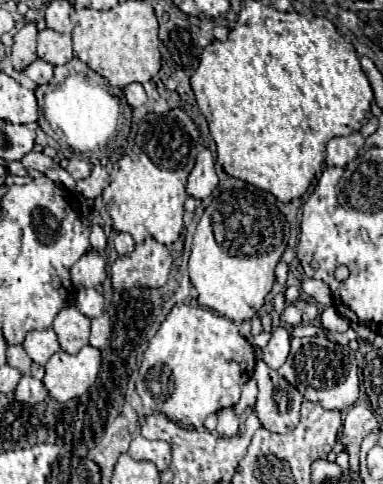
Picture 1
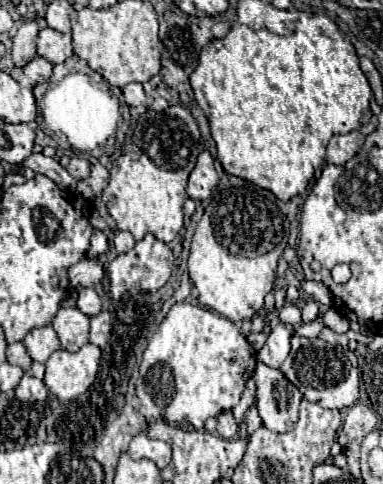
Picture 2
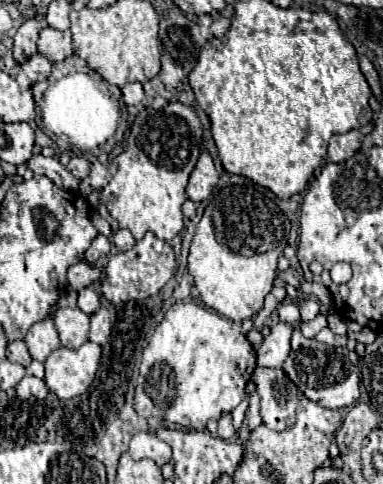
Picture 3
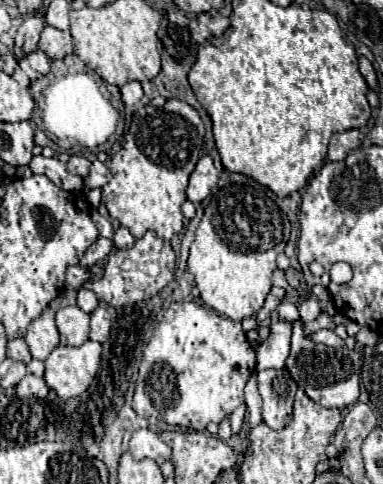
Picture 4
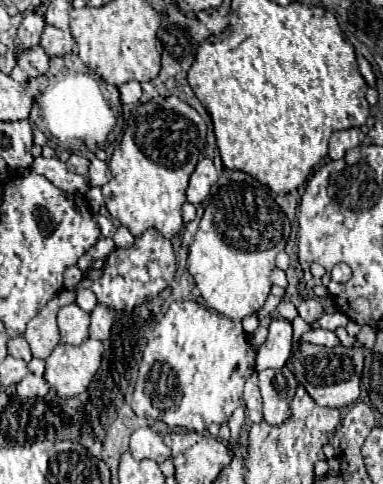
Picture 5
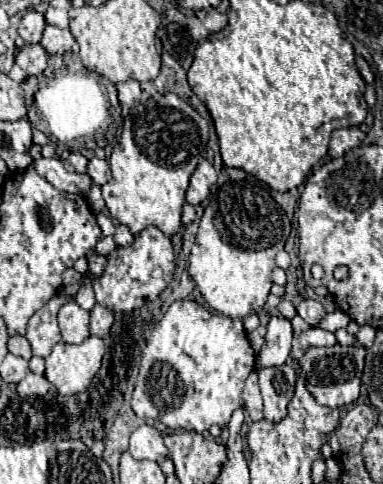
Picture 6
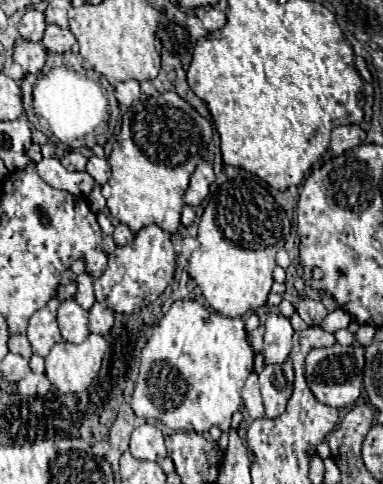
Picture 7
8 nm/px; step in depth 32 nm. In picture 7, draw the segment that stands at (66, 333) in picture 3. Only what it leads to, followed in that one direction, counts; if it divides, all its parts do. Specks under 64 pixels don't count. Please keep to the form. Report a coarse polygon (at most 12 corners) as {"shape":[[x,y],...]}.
{"shape":[[76,300],[58,308],[66,342],[80,344],[88,332],[88,312]]}

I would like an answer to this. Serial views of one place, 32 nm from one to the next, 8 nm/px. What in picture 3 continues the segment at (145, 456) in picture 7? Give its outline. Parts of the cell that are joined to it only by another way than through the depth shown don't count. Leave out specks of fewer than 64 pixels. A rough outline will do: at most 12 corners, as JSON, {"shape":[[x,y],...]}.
{"shape":[[138,432],[128,454],[150,458],[158,466],[172,460],[172,450],[152,432]]}

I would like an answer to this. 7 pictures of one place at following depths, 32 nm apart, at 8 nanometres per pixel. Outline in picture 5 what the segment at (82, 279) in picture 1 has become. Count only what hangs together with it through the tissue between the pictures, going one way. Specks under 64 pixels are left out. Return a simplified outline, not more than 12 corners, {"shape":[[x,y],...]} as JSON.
{"shape":[[78,266],[64,272],[64,286],[76,288],[86,274]]}

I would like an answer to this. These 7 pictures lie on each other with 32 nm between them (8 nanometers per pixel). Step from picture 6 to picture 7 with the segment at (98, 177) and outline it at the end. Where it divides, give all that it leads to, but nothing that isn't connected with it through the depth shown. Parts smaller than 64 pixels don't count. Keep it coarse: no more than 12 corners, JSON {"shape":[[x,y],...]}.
{"shape":[[106,158],[88,160],[86,172],[102,186],[110,178]]}

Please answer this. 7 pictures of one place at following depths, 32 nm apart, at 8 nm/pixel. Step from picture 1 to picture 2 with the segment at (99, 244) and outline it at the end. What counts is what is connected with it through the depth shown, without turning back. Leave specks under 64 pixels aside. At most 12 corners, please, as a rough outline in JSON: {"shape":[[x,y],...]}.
{"shape":[[94,230],[88,256],[96,258],[108,252],[108,238]]}

